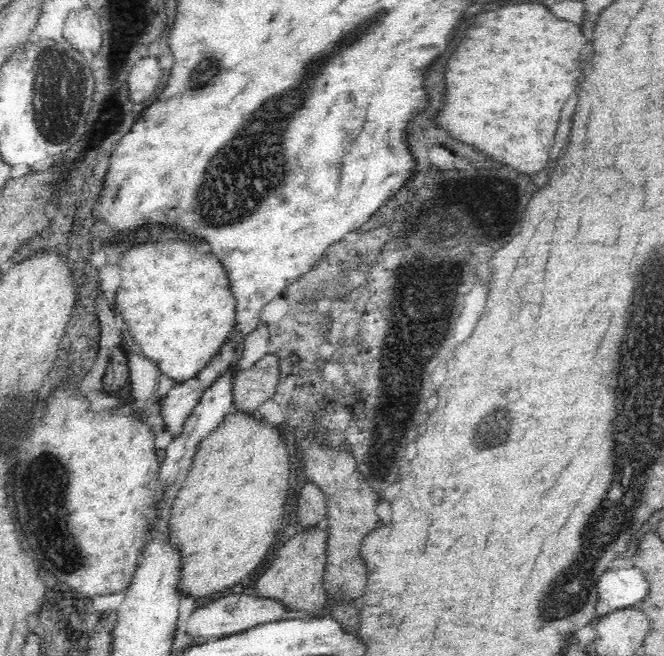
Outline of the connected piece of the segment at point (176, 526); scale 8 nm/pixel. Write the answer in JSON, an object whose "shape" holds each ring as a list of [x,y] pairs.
{"shape":[[[268,352],[250,368],[235,372],[233,395],[237,412],[226,414],[220,424],[199,441],[193,462],[179,483],[177,497],[171,502],[171,536],[183,549],[183,594],[206,596],[246,578],[266,560],[284,522],[284,506],[290,490],[290,454],[280,432],[280,422],[266,420],[256,411],[274,397],[281,377],[280,363],[279,354]]]}

